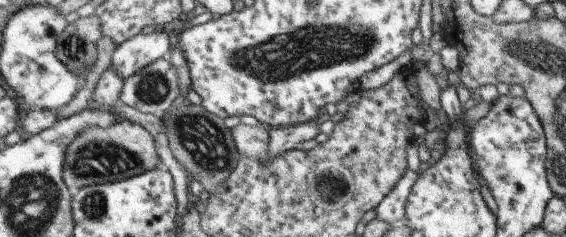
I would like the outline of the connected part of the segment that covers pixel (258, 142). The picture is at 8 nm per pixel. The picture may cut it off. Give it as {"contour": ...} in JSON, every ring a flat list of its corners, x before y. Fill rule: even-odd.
{"contour":[[239,124,232,129,232,136,238,152,243,157,262,158,269,145,269,128,262,124,257,127]]}

